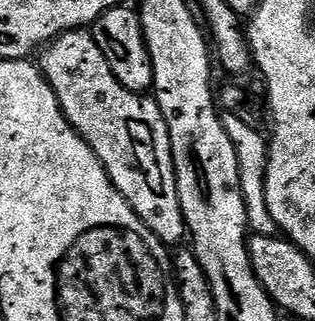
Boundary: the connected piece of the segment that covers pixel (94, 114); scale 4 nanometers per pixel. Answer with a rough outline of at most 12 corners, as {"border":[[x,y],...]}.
{"border":[[89,30],[40,70],[115,189],[174,249],[187,238],[168,125],[116,81]]}

